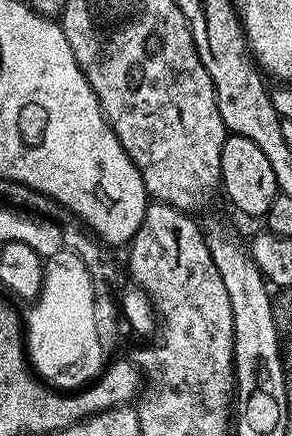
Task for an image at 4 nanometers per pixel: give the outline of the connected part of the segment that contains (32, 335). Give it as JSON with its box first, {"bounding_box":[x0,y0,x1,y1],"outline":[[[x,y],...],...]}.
{"bounding_box":[18,289,106,391],"outline":[[[76,289],[72,297],[68,297],[68,293],[64,293],[64,297],[42,297],[42,303],[29,303],[18,312],[26,330],[26,353],[31,368],[51,388],[76,391],[91,385],[104,372],[106,362],[100,358],[96,343],[92,293]]]}

